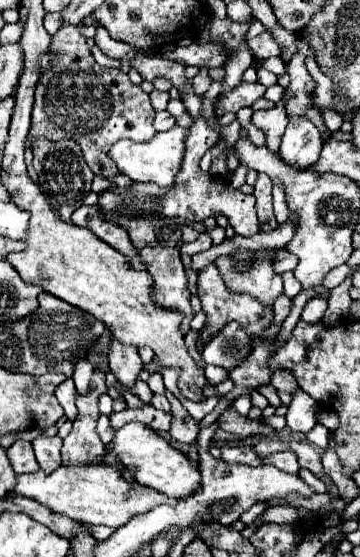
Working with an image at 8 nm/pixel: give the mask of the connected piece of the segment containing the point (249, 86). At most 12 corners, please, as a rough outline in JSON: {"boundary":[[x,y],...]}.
{"boundary":[[243,81],[223,103],[217,115],[251,107],[265,85]]}

